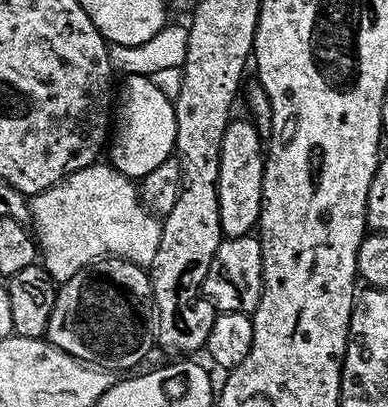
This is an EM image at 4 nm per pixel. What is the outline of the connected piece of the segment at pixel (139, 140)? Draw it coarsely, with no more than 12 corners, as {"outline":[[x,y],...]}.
{"outline":[[125,76],[113,168],[143,179],[178,148],[177,106],[151,77]]}

